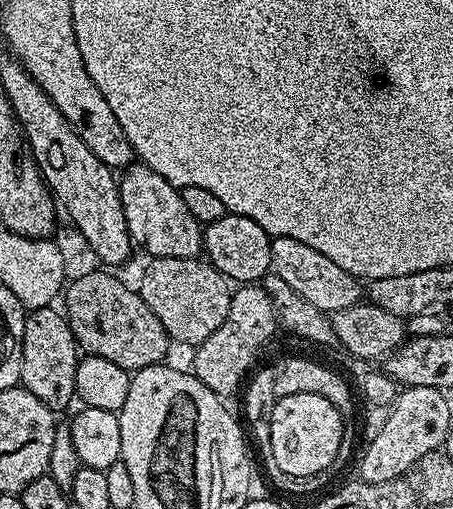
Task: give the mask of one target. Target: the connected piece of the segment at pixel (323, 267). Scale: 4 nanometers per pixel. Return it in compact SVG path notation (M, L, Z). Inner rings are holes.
M273 238L273 264L271 270L272 273L279 276L279 280L287 280L287 284L291 288L295 288L295 292L299 292L299 296L303 296L303 300L308 300L311 304L315 304L315 308L326 312L351 308L358 305L363 298L362 283L354 274L339 268L339 264L335 264L335 260L327 260L327 256L323 256L323 252L315 252L315 248L307 248L307 244L299 244L299 240Z

